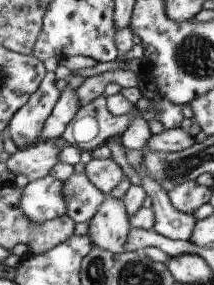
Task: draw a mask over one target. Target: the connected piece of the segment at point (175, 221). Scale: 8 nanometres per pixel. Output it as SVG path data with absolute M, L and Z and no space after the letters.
M128 150L129 165L142 179L142 186L153 199L153 208L157 217L156 228L162 235L173 240L190 240L197 222L194 214L180 211L170 199L170 193L152 178L143 165L144 152Z

